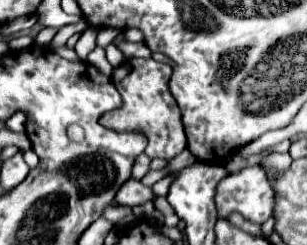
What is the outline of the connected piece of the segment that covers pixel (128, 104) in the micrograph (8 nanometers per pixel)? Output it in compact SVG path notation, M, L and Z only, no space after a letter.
M130 58L122 62L112 76L116 90L122 94L122 108L108 112L100 118L100 122L118 132L140 132L146 136L148 146L144 150L150 158L164 158L170 160L178 156L186 148L186 134L180 118L178 104L170 94L168 80L172 76L172 68L168 64L156 62L154 58Z

